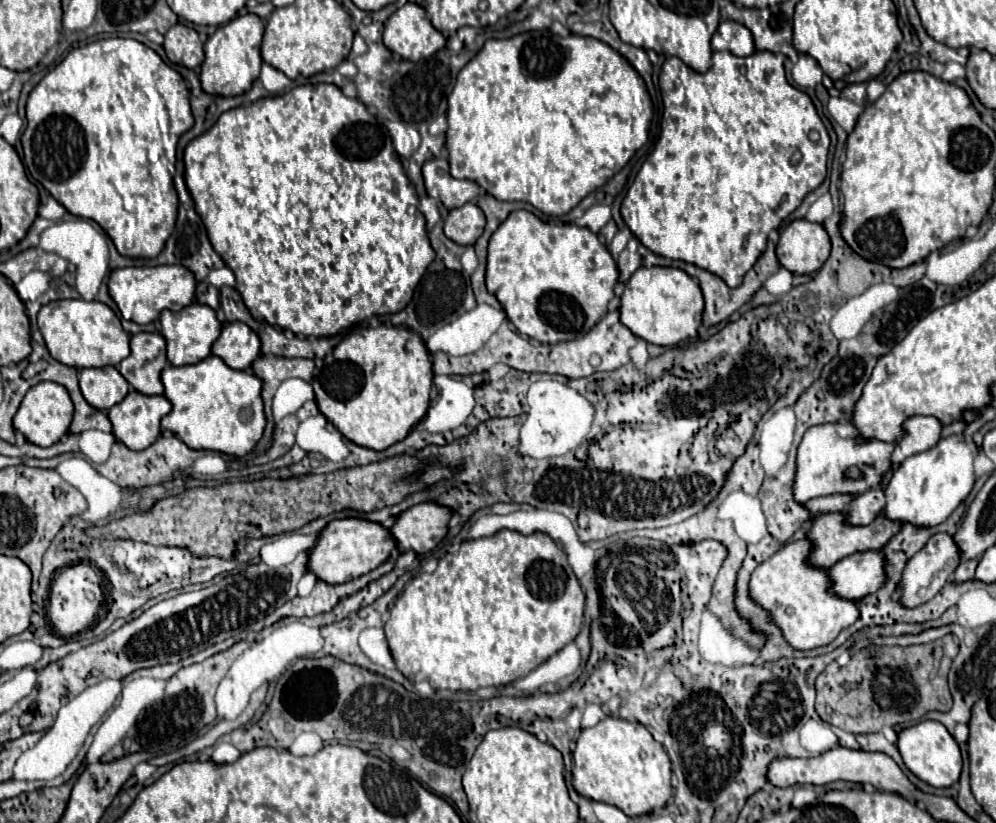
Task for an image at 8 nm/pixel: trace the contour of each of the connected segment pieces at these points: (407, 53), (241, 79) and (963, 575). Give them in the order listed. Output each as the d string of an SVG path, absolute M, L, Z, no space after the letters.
M406 3L390 15L384 27L384 45L404 59L424 59L440 51L446 37L434 29L426 11L416 3Z
M246 13L234 17L230 23L216 29L216 33L204 43L206 59L202 63L200 81L204 91L212 95L242 95L250 89L254 79L260 75L260 43L264 35L264 23L258 15Z
M970 559L970 561L960 563L960 565L956 567L956 571L954 571L954 581L952 581L952 583L960 585L960 583L964 583L964 581L970 581L970 579L974 577L976 563L978 563L978 559Z

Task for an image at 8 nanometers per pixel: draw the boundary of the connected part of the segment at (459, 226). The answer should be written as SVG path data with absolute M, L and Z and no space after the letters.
M466 203L458 209L452 209L444 219L444 233L448 239L460 245L474 245L476 239L482 235L486 225L484 213L476 203Z

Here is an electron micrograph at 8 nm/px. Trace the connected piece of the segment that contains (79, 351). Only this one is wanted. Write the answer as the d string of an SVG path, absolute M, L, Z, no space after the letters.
M62 299L44 305L38 313L38 327L44 335L50 355L70 367L106 367L118 365L130 355L130 337L122 329L116 313L100 301L84 299Z

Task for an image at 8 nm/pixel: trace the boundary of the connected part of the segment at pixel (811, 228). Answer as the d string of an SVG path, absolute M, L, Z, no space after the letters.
M796 219L784 227L776 245L776 257L782 267L798 275L820 271L830 255L830 237L820 223Z

